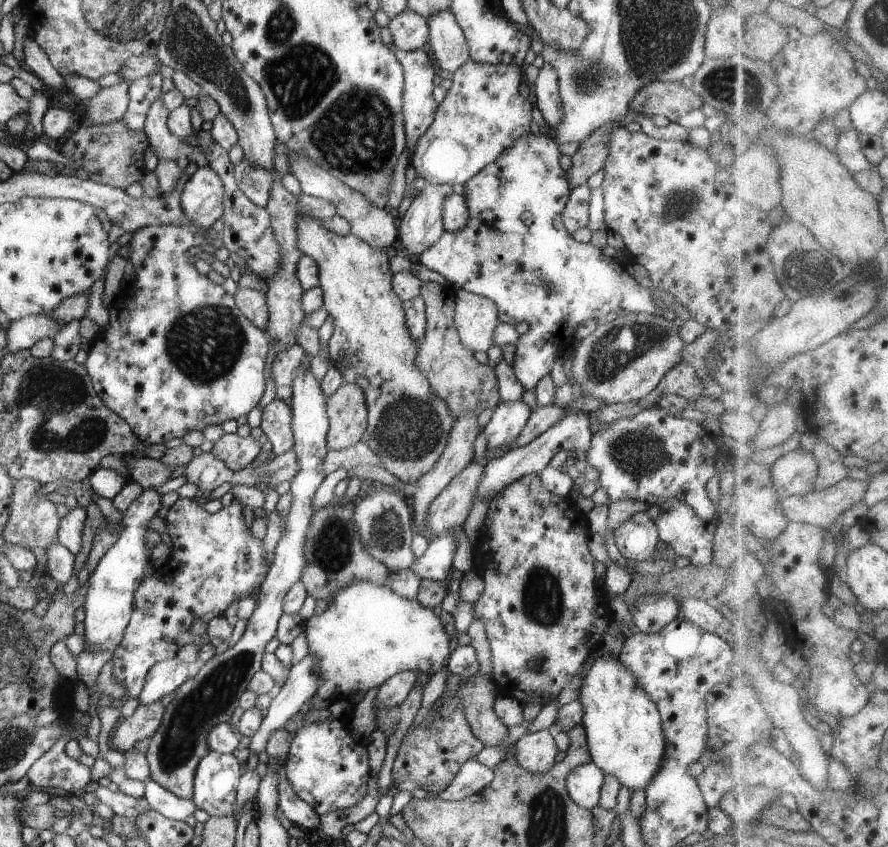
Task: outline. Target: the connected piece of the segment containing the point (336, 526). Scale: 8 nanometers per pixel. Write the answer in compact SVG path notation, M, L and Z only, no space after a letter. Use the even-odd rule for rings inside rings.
M363 493L352 497L345 503L325 505L312 515L305 540L306 566L300 575L306 592L316 600L335 601L340 589L353 582L366 581L372 584L384 585L389 578L389 568L376 560L365 548L360 540L355 520L354 507L363 499Z

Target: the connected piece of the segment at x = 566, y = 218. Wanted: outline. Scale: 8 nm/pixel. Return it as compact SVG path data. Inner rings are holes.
M580 185L568 197L561 217L566 230L573 235L577 230L589 223L589 200L591 197L589 185Z

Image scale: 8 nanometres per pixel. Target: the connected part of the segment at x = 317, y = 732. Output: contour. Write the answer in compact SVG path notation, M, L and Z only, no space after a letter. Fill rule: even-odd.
M333 718L328 722L308 723L296 732L287 751L285 775L298 798L309 804L321 817L330 811L353 807L367 795L370 779L369 767L366 744L362 746L352 738L347 720Z

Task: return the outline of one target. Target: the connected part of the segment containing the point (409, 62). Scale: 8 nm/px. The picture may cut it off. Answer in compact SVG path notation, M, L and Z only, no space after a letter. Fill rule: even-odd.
M422 49L415 51L395 52L398 56L398 62L403 66L404 86L403 86L403 103L402 114L407 146L411 154L413 153L416 141L428 130L434 120L438 104L432 96L434 90L434 78L439 73L434 58L431 54L424 52Z

